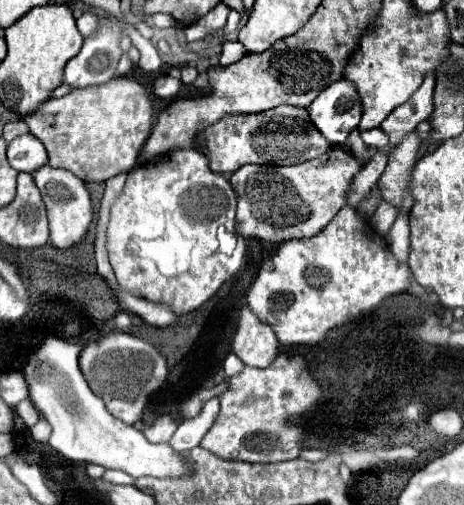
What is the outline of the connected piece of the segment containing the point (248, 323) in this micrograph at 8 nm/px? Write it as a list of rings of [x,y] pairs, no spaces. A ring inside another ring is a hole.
[[[248,305],[238,307],[238,327],[232,339],[232,351],[250,367],[268,367],[278,355],[278,339]]]

